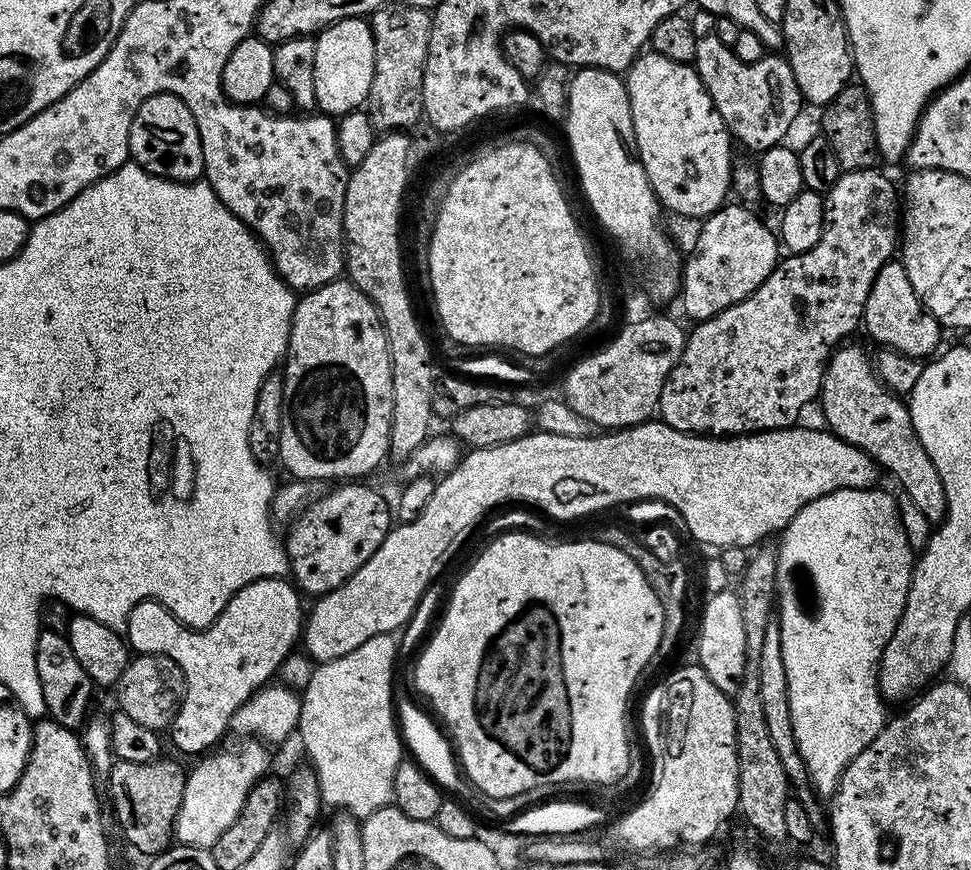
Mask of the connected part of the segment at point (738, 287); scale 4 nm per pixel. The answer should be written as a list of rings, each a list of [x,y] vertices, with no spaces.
[[[728,202],[701,223],[704,225],[696,236],[696,245],[693,246],[688,261],[685,259],[682,264],[678,293],[678,304],[684,307],[685,314],[692,322],[714,318],[714,314],[742,302],[750,294],[754,294],[754,290],[758,290],[758,286],[762,286],[762,282],[766,282],[766,278],[770,278],[772,271],[777,268],[782,256],[777,233],[773,229],[771,232],[764,225],[763,218],[752,211],[756,210],[743,202]]]

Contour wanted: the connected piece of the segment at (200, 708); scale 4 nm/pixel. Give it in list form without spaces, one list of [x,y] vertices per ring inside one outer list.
[[[287,579],[250,582],[250,586],[242,586],[242,590],[238,590],[230,598],[222,614],[218,614],[211,626],[203,630],[188,628],[157,600],[143,600],[138,602],[138,606],[134,606],[134,610],[130,610],[126,629],[129,649],[136,654],[162,654],[178,662],[184,675],[184,701],[180,703],[170,729],[172,744],[178,751],[204,754],[215,749],[225,739],[224,731],[229,731],[235,711],[267,685],[273,679],[272,675],[275,677],[279,673],[284,660],[294,652],[302,636],[300,599],[301,593]]]

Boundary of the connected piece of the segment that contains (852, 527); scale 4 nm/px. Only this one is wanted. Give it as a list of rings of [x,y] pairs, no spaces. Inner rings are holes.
[[[879,487],[870,488],[839,488],[830,494],[826,494],[817,500],[811,500],[806,506],[802,506],[802,510],[798,510],[798,514],[794,514],[794,518],[785,526],[784,531],[779,533],[778,551],[776,554],[776,593],[778,597],[778,619],[781,628],[781,652],[782,661],[785,662],[786,682],[789,690],[789,706],[790,718],[793,720],[794,738],[797,740],[797,748],[801,752],[802,761],[804,761],[806,770],[808,771],[808,779],[811,787],[814,789],[815,795],[822,798],[830,798],[836,793],[836,787],[840,784],[840,776],[846,770],[846,766],[858,754],[862,754],[862,750],[866,746],[870,746],[870,742],[874,742],[876,735],[883,730],[886,723],[886,715],[884,716],[884,707],[886,701],[880,694],[880,685],[878,683],[878,665],[886,642],[890,642],[890,638],[894,634],[894,630],[900,625],[900,619],[904,613],[906,606],[906,598],[908,591],[912,585],[912,570],[914,567],[914,552],[923,551],[928,542],[928,538],[932,533],[932,525],[922,510],[918,508],[908,494],[903,491],[897,493],[897,498],[891,496],[888,492],[879,492]],[[797,565],[803,565],[812,572],[815,577],[816,586],[820,592],[820,616],[816,616],[814,620],[808,620],[808,615],[801,611],[801,606],[796,604],[797,600],[792,596],[790,591],[790,582],[787,581],[787,570]]]

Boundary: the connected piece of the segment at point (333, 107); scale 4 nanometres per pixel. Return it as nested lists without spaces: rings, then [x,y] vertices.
[[[355,16],[340,20],[330,25],[315,37],[314,50],[314,94],[316,107],[321,113],[333,118],[345,116],[347,112],[355,112],[367,101],[370,82],[374,78],[374,38],[372,25],[367,19]]]

